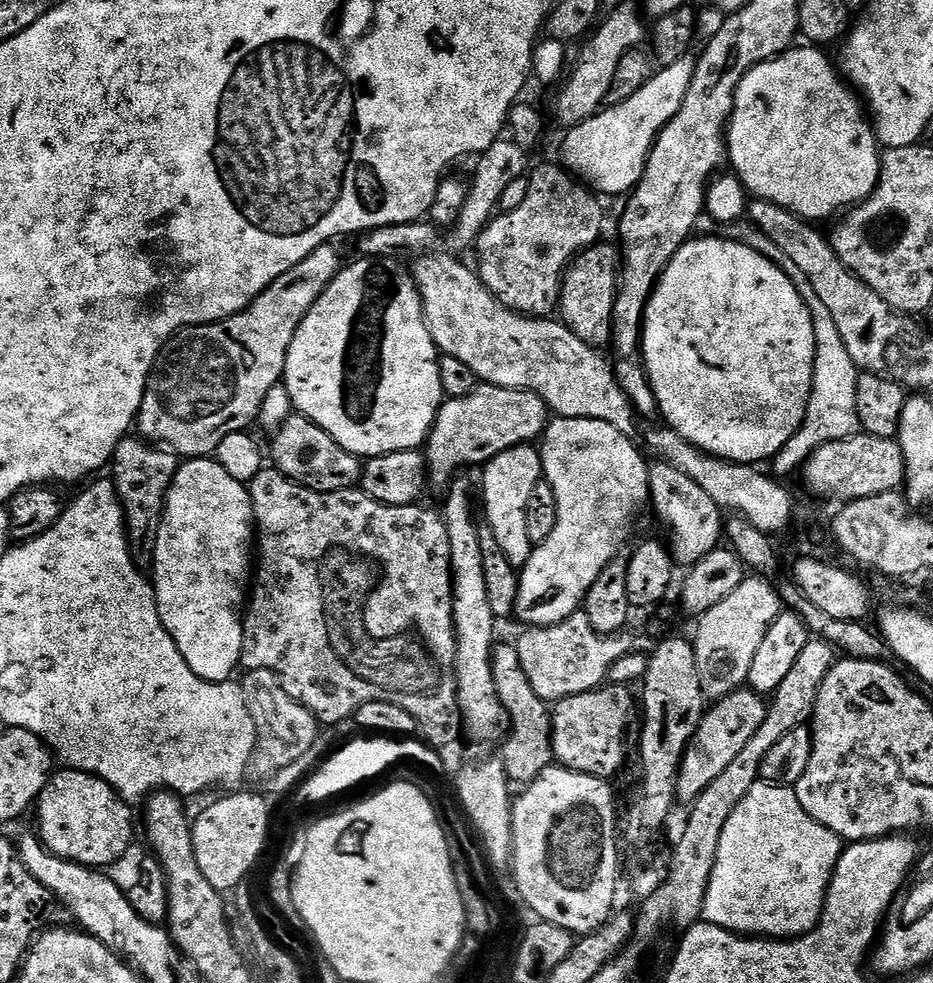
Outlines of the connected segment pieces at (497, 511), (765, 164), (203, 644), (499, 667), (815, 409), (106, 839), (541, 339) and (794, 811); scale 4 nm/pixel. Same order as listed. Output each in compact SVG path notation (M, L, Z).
M520 444L517 448L511 448L506 450L502 454L493 456L487 464L483 465L482 472L484 472L484 512L482 508L482 516L486 519L486 526L494 534L494 538L498 538L498 547L502 549L502 554L506 554L506 558L510 558L510 562L517 570L523 569L525 562L530 558L534 545L530 542L530 534L526 530L526 506L530 506L530 493L534 491L534 486L542 479L542 473L544 470L544 464L540 461L539 451L535 447Z
M793 46L788 51L783 52L781 56L776 56L772 60L767 60L758 66L754 66L744 75L742 82L738 82L738 90L734 94L734 110L732 111L732 117L728 119L726 129L726 160L729 165L732 163L731 171L739 177L749 197L782 206L809 222L821 222L820 220L828 219L831 221L833 218L839 217L845 210L861 204L875 190L876 184L880 180L882 152L878 147L875 131L869 117L866 115L866 108L862 103L861 97L853 91L848 81L840 75L837 65L833 61L831 64L820 53L823 51L819 47L803 47Z
M247 431L230 434L214 453L219 464L215 464L212 458L192 458L181 463L168 492L168 500L164 503L164 514L154 549L156 565L150 571L162 626L166 626L170 638L174 638L174 646L178 646L182 658L186 658L186 666L194 670L199 680L215 684L232 680L236 668L241 667L244 637L242 613L246 608L246 589L254 564L252 500L244 484L251 483L264 468L260 446L250 435Z
M502 642L493 647L492 669L495 689L498 690L499 700L503 704L508 727L506 739L503 741L504 769L513 785L527 786L535 782L546 769L553 767L552 714L547 701L538 698L529 678L526 677L515 645Z
M739 219L730 222L724 228L725 239L737 241L740 245L749 246L755 253L761 254L768 262L773 262L782 270L782 274L789 278L794 285L794 290L798 291L801 299L806 304L810 312L810 318L814 327L815 356L814 356L814 382L812 383L810 402L807 404L806 418L802 426L792 436L790 442L786 442L782 450L776 457L773 457L773 473L780 478L785 478L803 467L805 461L812 456L814 450L832 441L844 440L848 436L853 436L859 431L859 420L857 418L857 378L859 369L856 367L850 354L847 353L846 346L843 345L842 338L839 337L838 326L835 325L834 318L831 317L830 310L819 300L818 294L814 291L814 286L807 281L806 274L799 269L791 257L785 253L766 234L762 234L751 221Z
M63 770L64 772L57 771L55 775L48 781L48 785L44 788L44 793L40 795L38 801L38 809L40 808L40 829L38 835L44 842L45 848L49 848L55 856L61 856L63 860L72 860L75 864L86 864L93 870L107 869L107 864L112 864L115 860L120 860L128 852L128 847L132 844L132 812L133 809L121 800L120 795L117 794L116 789L111 788L101 776L95 776L89 772L77 772L75 770Z
M425 254L415 261L414 275L416 287L420 290L420 299L424 302L424 321L436 343L437 349L443 355L453 356L461 362L466 362L474 370L480 382L517 388L538 394L549 413L557 417L590 418L598 422L606 422L614 426L622 435L635 437L638 417L632 408L626 394L618 386L616 375L612 373L612 364L603 360L601 353L591 348L578 334L574 334L556 318L537 318L521 316L520 313L502 306L490 294L487 286L480 281L479 275L463 264L463 259L452 254Z
M758 782L750 786L750 794L734 806L734 814L730 814L726 826L722 826L714 870L708 879L703 919L749 938L791 940L794 936L805 936L820 922L824 899L841 851L840 836L814 822L814 818L802 810L795 787Z

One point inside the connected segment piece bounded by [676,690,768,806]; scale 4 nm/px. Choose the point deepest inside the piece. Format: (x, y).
(730, 722)

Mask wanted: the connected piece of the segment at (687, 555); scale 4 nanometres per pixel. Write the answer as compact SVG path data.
M663 458L649 463L648 498L650 508L656 511L657 518L668 527L668 536L672 539L670 551L677 565L697 564L706 558L706 554L721 547L726 523L722 509L716 505L714 498L710 498L710 494L706 494L706 490L702 490L702 486L698 486L698 482L694 482L694 478L682 474L682 470L668 464Z

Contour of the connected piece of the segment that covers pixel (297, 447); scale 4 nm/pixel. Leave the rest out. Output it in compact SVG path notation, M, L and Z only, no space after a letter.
M293 414L280 428L275 429L272 440L272 460L275 471L289 476L294 482L304 484L319 492L337 492L354 488L362 480L361 457L350 454L326 430L322 430L310 418Z

